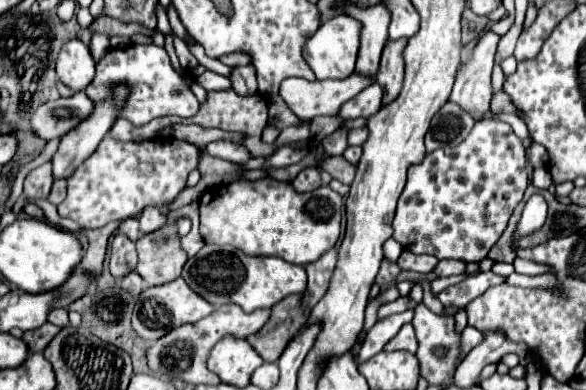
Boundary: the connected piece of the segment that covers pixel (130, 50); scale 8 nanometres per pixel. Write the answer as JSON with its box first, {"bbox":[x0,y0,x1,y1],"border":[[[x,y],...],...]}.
{"bbox":[86,44,198,126],"border":[[[128,44],[122,48],[110,48],[104,54],[96,66],[94,80],[86,88],[86,94],[94,102],[106,102],[112,98],[116,86],[126,84],[128,96],[118,110],[118,118],[124,118],[134,126],[144,126],[158,116],[190,118],[198,112],[198,100],[188,86],[190,78],[190,74],[182,76],[174,70],[166,48],[156,44]]]}

